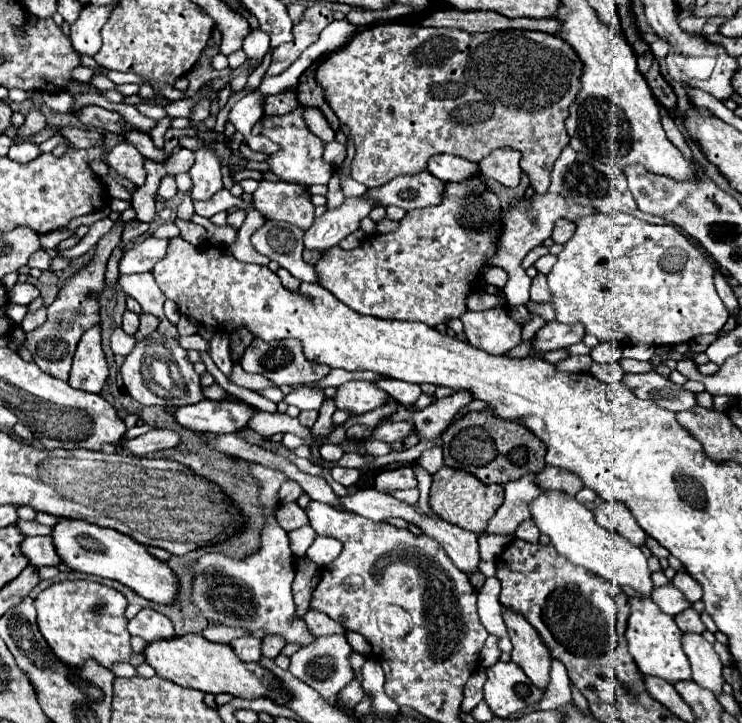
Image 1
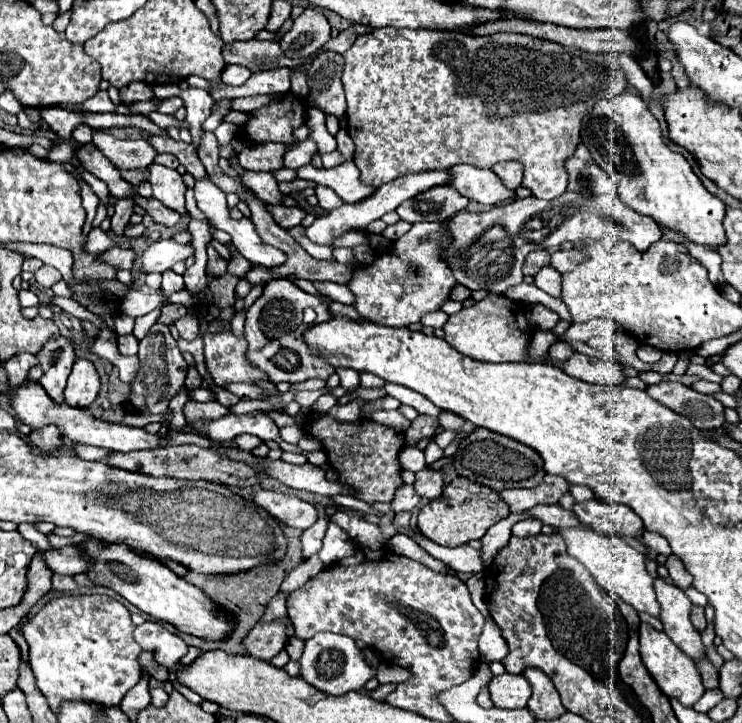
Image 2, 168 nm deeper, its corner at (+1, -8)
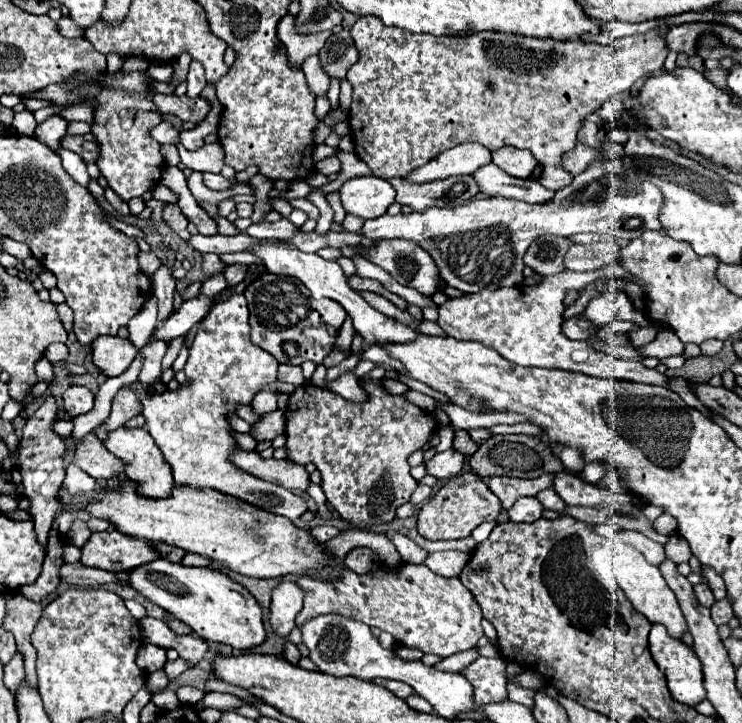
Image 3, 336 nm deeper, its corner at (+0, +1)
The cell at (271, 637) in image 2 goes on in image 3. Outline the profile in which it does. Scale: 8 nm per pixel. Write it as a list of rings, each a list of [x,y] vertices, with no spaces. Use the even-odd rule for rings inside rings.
[[[283,579],[273,589],[271,601],[271,627],[277,635],[289,635],[295,627],[295,617],[303,609],[303,589],[297,581]]]

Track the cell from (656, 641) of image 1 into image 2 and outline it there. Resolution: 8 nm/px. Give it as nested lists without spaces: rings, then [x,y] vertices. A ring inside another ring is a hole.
[[[646,622],[640,624],[638,638],[640,638],[642,662],[644,662],[646,670],[650,672],[650,676],[654,678],[654,682],[658,684],[658,688],[668,698],[678,698],[684,706],[694,706],[694,702],[704,694],[704,686],[702,686],[702,678],[696,670],[696,666],[692,664],[692,660],[688,660],[688,656],[682,654],[682,650],[678,646],[674,646],[674,642],[664,632],[652,628]]]

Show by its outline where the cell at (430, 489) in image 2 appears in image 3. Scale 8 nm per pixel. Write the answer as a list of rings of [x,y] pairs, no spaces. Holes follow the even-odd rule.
[[[453,447],[447,449],[445,453],[437,453],[427,465],[427,473],[435,475],[437,479],[451,479],[461,473],[465,467],[465,455],[455,451]]]

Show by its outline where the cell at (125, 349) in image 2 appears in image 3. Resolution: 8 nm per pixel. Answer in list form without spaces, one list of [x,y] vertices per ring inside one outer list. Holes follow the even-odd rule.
[[[107,335],[99,337],[91,347],[93,347],[93,365],[105,377],[119,377],[121,373],[125,373],[137,353],[137,349],[129,343],[129,339]]]

